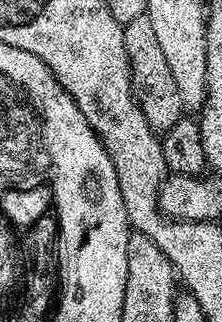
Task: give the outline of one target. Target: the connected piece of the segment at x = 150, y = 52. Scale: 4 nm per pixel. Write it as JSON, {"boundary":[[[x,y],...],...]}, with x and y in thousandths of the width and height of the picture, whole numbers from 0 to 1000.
{"boundary":[[[662,50],[599,59],[554,81],[563,109],[563,171],[590,211],[590,280],[671,382],[671,394],[730,419],[779,394],[779,382],[833,360],[815,320],[815,283],[797,283],[797,255],[779,248],[779,220],[761,220],[761,193],[707,137],[707,109],[689,96],[689,71]]]}

